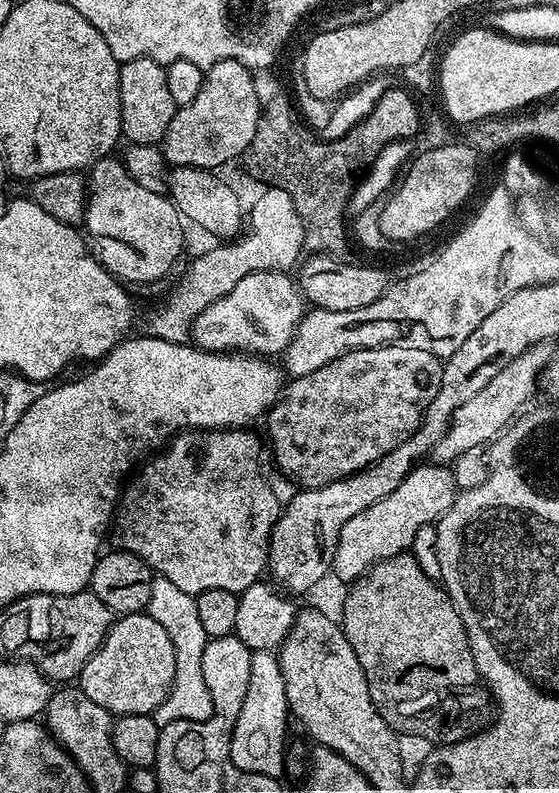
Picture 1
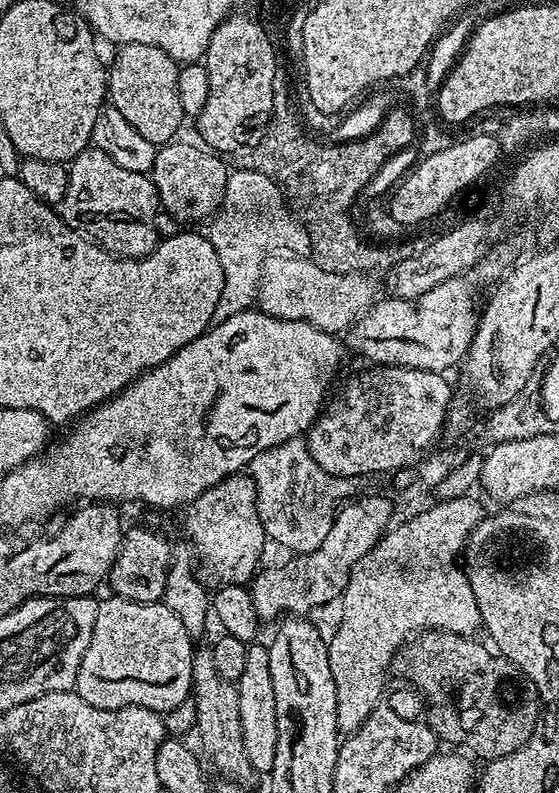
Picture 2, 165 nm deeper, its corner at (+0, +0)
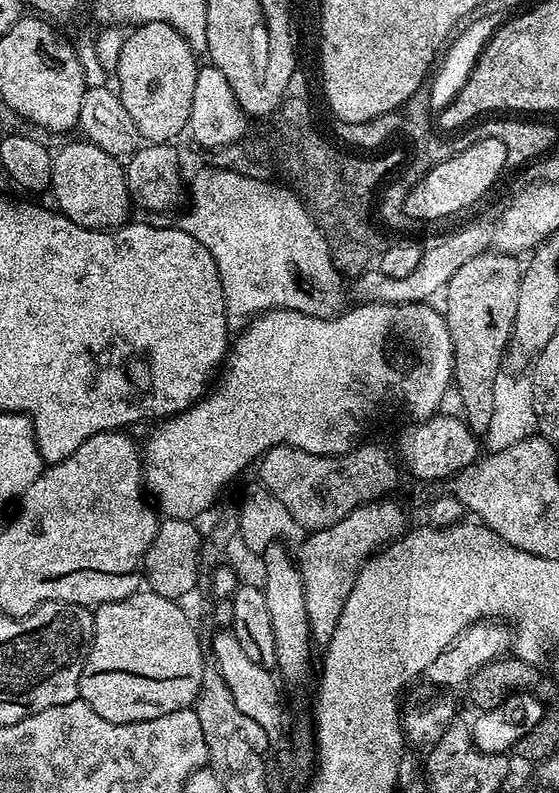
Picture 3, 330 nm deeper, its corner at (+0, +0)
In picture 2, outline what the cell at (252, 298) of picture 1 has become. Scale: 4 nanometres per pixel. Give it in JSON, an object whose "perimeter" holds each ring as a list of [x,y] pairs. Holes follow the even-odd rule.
{"perimeter":[[[273,254],[266,258],[260,271],[258,308],[279,320],[301,320],[323,332],[340,334],[377,303],[372,279],[362,272],[322,270],[312,259],[295,254]]]}

